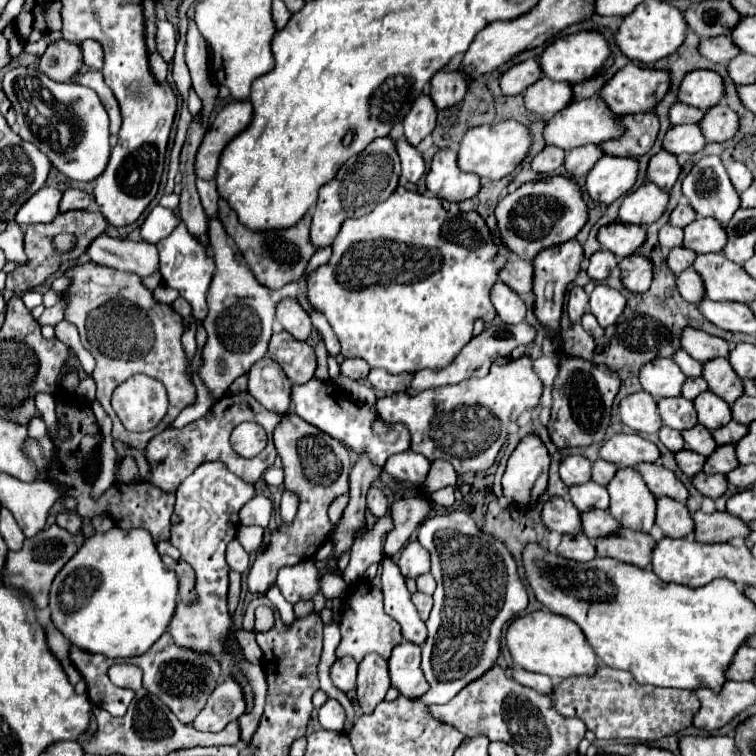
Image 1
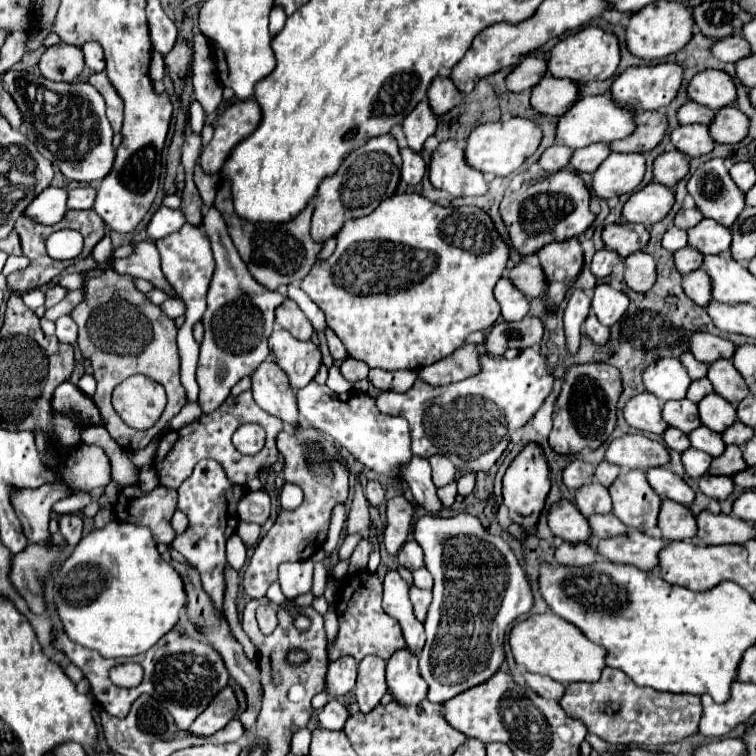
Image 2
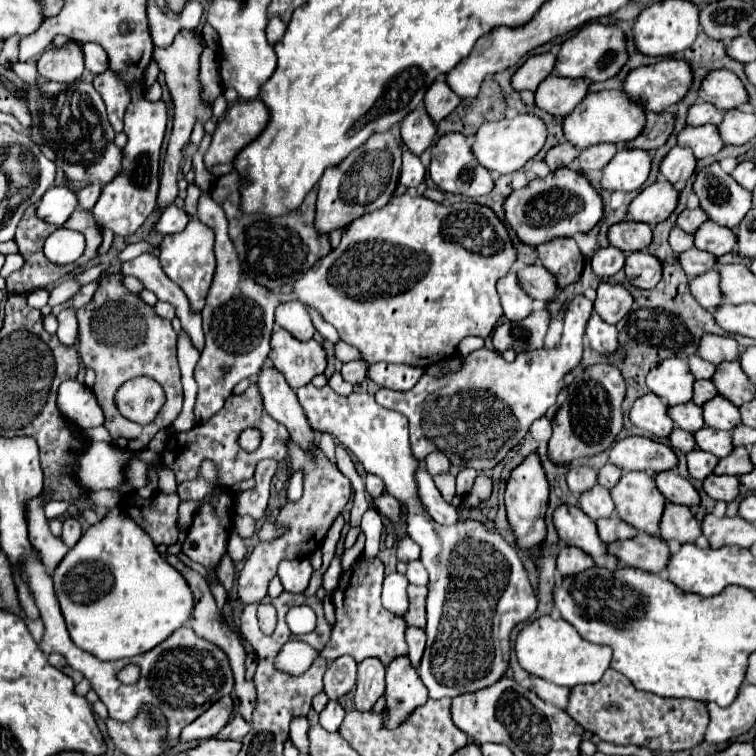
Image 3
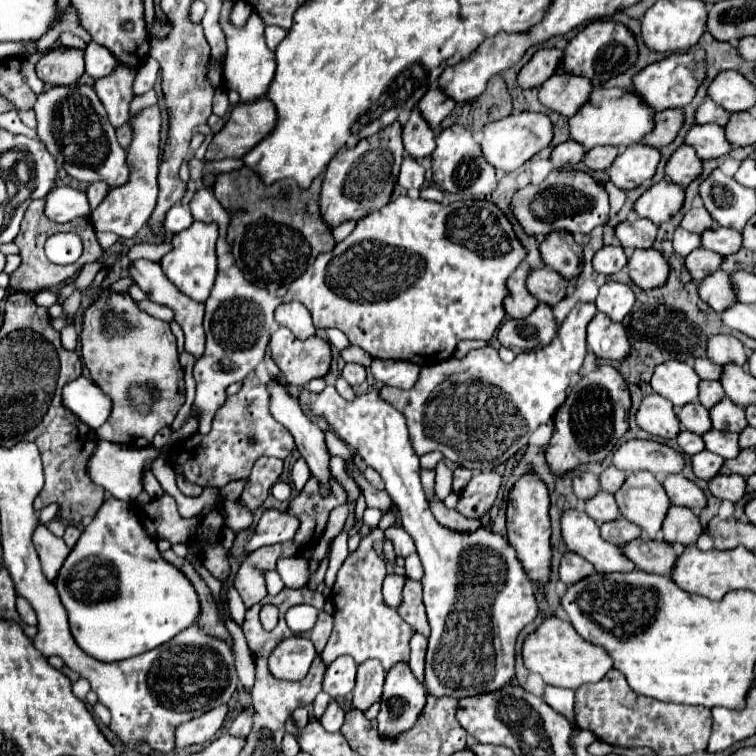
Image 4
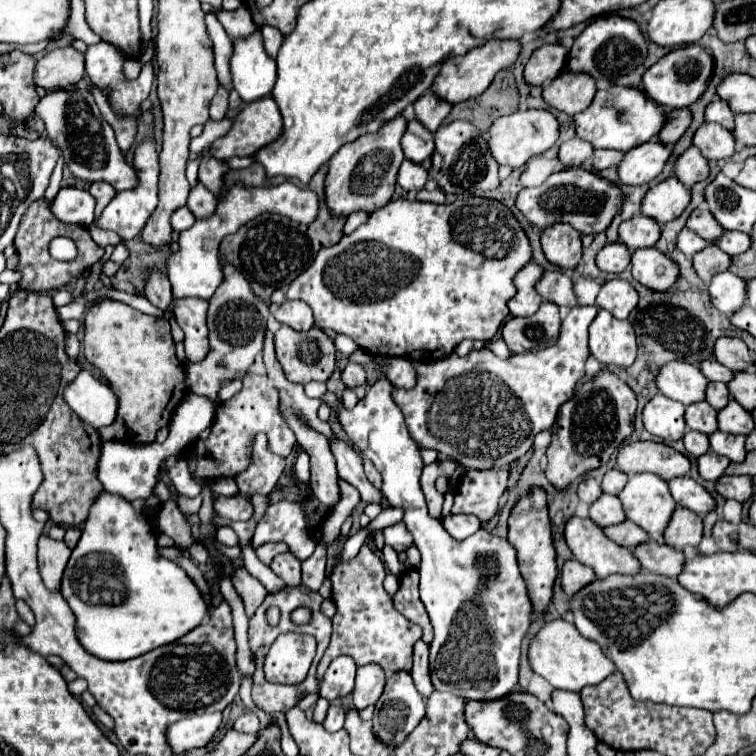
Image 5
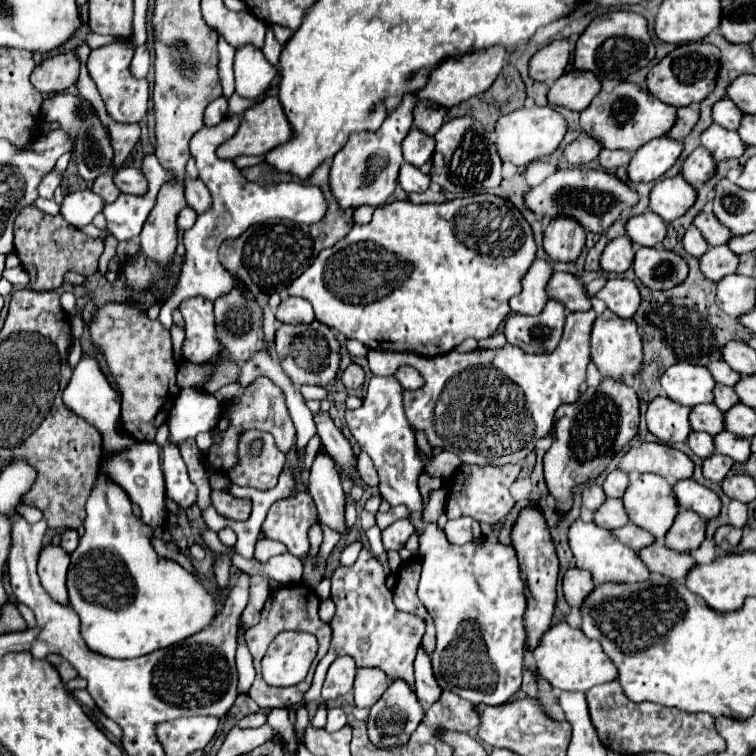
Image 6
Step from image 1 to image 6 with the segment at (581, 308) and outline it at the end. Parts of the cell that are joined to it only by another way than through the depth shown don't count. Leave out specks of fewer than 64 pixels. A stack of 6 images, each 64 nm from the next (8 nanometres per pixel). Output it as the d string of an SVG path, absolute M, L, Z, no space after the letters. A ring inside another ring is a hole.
M588 310L588 312L570 312L568 318L566 318L564 336L562 336L558 348L552 354L544 354L544 356L540 356L540 354L528 354L528 352L524 352L518 346L504 344L502 348L496 348L496 350L480 350L478 348L478 350L464 352L464 354L452 350L452 352L446 352L446 354L440 354L440 356L432 356L432 358L426 358L426 356L420 356L420 354L414 354L414 352L378 352L378 350L370 350L367 354L367 360L369 368L374 375L393 375L399 367L408 365L414 366L426 378L426 384L424 384L422 390L404 392L404 410L406 410L406 416L408 416L410 424L414 426L414 430L424 430L426 432L428 442L430 442L432 448L446 448L446 450L454 452L464 464L496 464L496 466L502 466L502 464L508 464L508 462L522 462L536 448L538 434L540 434L540 438L544 438L552 430L554 412L558 410L558 406L572 404L572 402L576 402L580 398L580 386L586 380L586 368L590 364L590 330L592 330L594 320L596 320L596 312L594 310Z

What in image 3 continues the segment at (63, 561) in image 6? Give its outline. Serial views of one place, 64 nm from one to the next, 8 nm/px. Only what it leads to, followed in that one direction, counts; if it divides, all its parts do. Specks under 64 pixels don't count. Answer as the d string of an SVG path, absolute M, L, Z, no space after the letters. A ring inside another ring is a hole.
M40 496L28 502L28 530L30 530L30 542L38 550L42 564L46 566L48 572L52 572L62 562L68 548L60 538L52 536L48 520L44 520L44 504Z

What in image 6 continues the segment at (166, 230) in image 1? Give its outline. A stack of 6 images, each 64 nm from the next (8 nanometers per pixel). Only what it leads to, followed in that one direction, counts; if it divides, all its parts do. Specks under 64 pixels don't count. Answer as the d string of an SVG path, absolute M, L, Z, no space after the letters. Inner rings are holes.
M184 206L182 208L182 212L178 214L178 228L182 228L182 230L188 230L188 228L192 228L194 226L194 222L196 222L196 212L192 212L192 208L190 206Z

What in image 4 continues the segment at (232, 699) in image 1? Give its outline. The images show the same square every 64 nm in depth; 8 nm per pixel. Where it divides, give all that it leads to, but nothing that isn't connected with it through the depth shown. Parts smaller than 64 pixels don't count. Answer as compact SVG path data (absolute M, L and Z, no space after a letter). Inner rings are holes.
M226 706L212 708L212 712L206 712L204 716L198 716L180 724L180 728L176 728L176 748L210 742L214 734L222 728L226 714L228 714Z

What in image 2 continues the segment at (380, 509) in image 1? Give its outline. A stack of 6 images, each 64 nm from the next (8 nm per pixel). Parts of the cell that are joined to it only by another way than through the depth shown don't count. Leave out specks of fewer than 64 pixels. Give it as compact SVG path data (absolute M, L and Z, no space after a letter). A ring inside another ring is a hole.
M368 480L366 488L364 488L364 494L366 494L366 498L372 506L378 506L380 502L384 502L384 488L376 480Z

